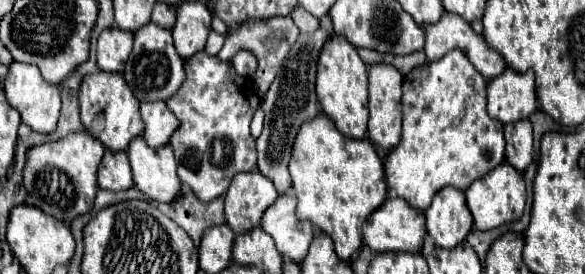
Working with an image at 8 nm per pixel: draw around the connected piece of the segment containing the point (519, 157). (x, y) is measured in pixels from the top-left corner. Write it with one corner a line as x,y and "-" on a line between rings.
520,120
516,124
504,126
506,136
506,162
516,166
516,170
524,172
532,162
532,124
528,120

